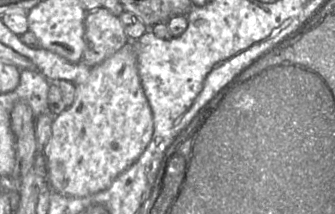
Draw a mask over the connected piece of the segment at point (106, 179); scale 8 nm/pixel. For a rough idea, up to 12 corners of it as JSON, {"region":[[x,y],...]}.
{"region":[[134,41],[91,69],[45,145],[52,192],[108,188],[153,116]]}

